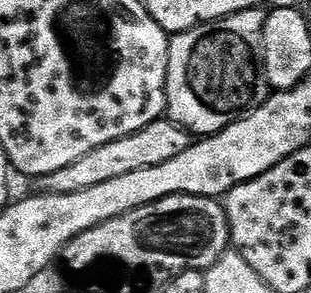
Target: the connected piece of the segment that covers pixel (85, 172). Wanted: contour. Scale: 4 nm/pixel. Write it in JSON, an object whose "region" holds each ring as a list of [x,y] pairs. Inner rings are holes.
{"region":[[[160,119],[149,123],[149,127],[141,127],[141,131],[133,135],[113,139],[113,143],[105,143],[89,151],[89,155],[81,155],[77,163],[69,163],[69,167],[61,167],[61,171],[53,171],[53,175],[42,178],[41,185],[49,193],[85,191],[85,187],[94,187],[96,183],[106,183],[108,179],[141,171],[141,167],[158,167],[168,159],[177,159],[177,155],[181,155],[181,151],[185,151],[192,143],[192,134],[186,129],[170,119]]]}

